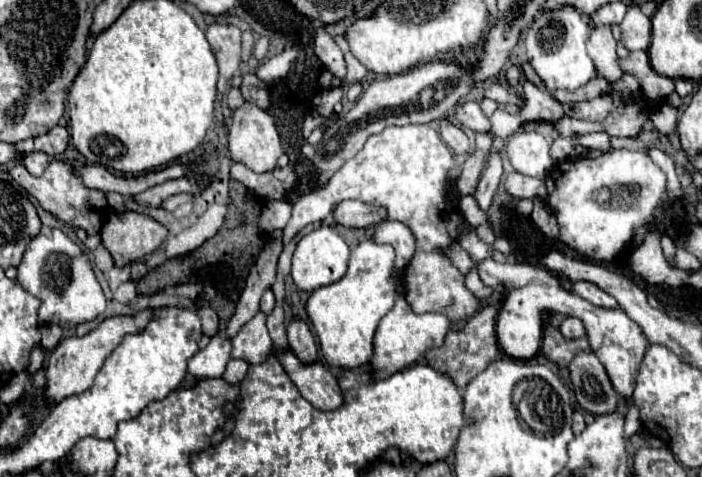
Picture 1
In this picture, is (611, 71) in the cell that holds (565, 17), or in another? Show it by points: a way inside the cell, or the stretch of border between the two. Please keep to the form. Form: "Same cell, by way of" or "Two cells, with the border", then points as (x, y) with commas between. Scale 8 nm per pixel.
Two cells, with the border (592, 28), (590, 30), (590, 39), (587, 43), (587, 51), (588, 56), (591, 58), (591, 61), (594, 63), (595, 69), (597, 70), (596, 76)

